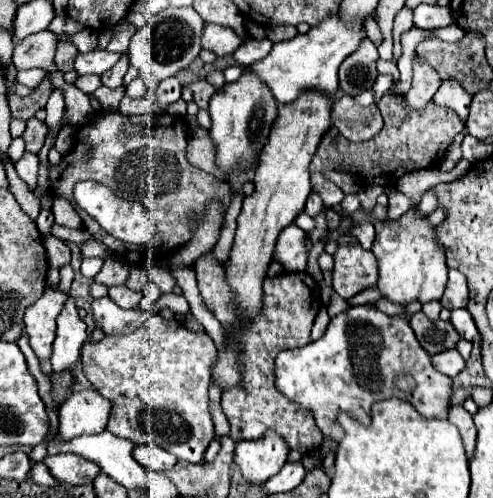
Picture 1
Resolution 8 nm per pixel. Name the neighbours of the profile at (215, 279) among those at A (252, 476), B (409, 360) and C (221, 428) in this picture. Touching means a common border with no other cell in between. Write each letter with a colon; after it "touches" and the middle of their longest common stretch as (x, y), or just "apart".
A: touches (263, 437)
B: touches (287, 397)
C: touches (225, 417)

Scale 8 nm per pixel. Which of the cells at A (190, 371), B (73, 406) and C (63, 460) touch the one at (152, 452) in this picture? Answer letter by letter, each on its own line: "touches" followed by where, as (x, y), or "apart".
A: touches (160, 446)
B: apart
C: apart

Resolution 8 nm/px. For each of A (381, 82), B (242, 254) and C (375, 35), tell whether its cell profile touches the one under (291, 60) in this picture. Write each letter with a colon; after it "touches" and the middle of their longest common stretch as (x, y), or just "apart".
A: apart
B: touches (302, 96)
C: touches (364, 29)

